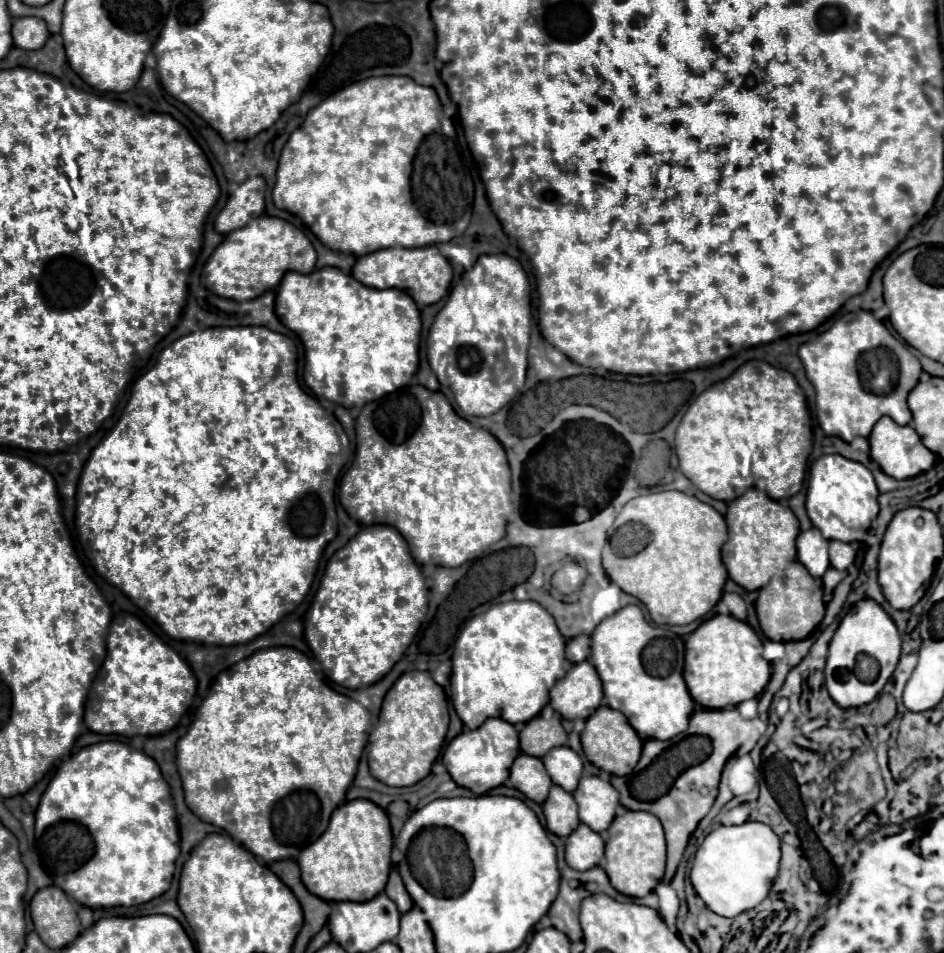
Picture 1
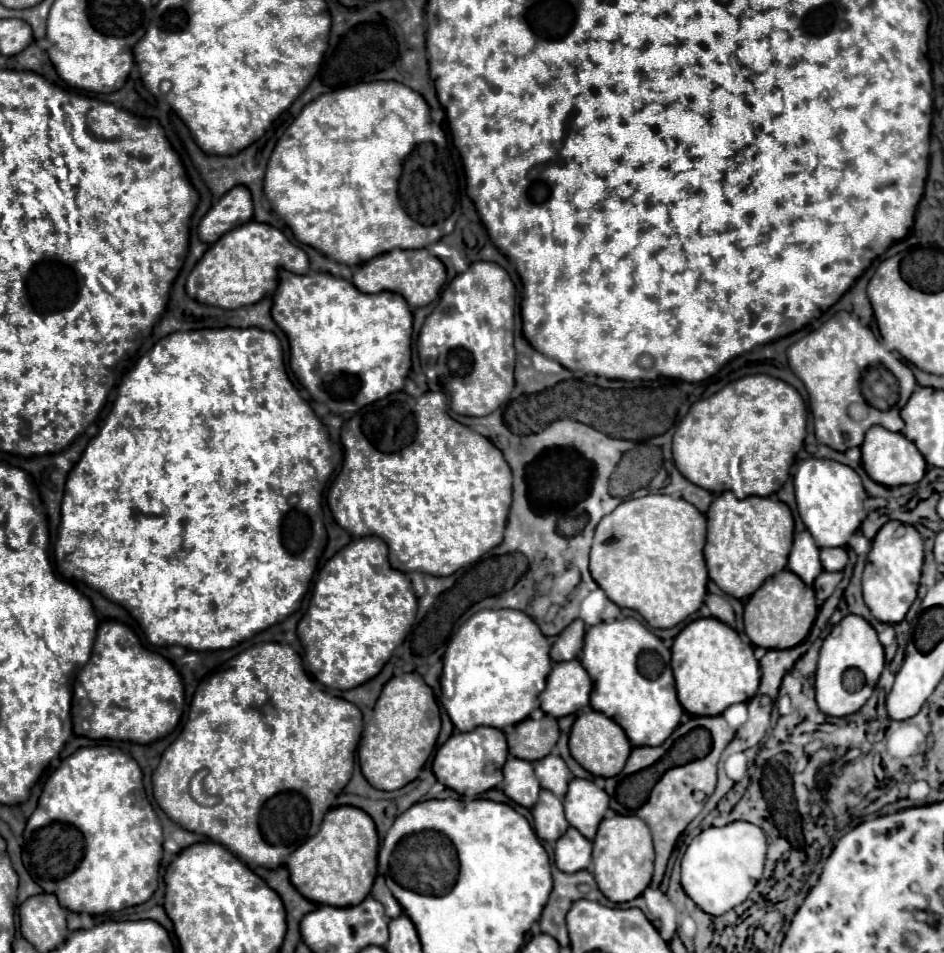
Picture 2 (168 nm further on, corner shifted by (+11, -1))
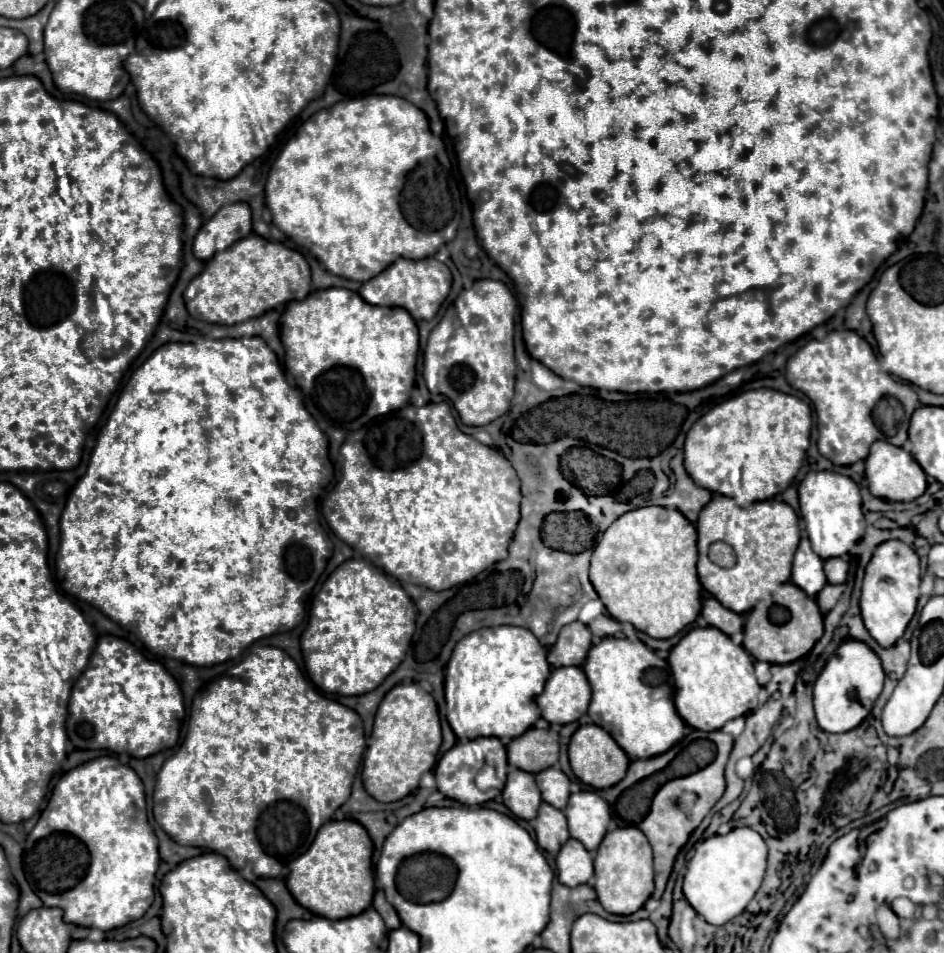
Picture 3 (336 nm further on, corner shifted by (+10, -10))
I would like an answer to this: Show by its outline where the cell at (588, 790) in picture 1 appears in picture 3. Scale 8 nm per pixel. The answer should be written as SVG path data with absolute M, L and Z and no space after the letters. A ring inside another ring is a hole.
M578 791L570 797L566 809L570 837L582 841L588 851L594 851L608 831L610 807L596 791Z

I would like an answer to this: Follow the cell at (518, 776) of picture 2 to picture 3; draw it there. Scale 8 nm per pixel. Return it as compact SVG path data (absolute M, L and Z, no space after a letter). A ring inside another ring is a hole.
M510 767L508 771L502 799L504 799L504 805L512 811L512 815L520 819L534 819L542 803L534 775L522 769L514 769L514 767Z

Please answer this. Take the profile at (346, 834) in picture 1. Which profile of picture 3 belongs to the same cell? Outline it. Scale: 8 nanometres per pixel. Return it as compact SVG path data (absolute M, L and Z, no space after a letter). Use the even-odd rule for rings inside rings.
M352 819L328 821L318 831L310 849L290 863L286 885L294 899L316 915L344 919L362 913L372 905L374 897L372 839L368 831Z

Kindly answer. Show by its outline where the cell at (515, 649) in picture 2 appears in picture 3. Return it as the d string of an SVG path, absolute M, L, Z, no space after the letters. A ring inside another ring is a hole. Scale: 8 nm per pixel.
M514 625L500 627L482 627L458 641L452 657L446 665L446 717L460 741L476 739L476 737L498 737L498 739L514 739L530 729L536 719L540 719L540 709L536 705L536 697L542 693L546 679L550 677L550 665L546 661L546 649L534 637L532 631Z

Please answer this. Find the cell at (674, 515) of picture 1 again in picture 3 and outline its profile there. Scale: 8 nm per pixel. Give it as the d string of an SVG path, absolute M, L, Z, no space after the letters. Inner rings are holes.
M642 507L618 517L604 533L592 553L592 585L616 621L628 621L638 631L654 639L668 639L694 623L700 609L700 581L696 571L698 561L698 533L696 527L678 511L668 507Z

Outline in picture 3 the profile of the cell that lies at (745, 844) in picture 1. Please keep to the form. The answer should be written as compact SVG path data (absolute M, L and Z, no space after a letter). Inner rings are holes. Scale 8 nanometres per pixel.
M750 827L732 829L726 835L714 835L696 847L684 875L684 895L688 903L712 925L724 925L740 915L760 889L766 871L768 847Z

